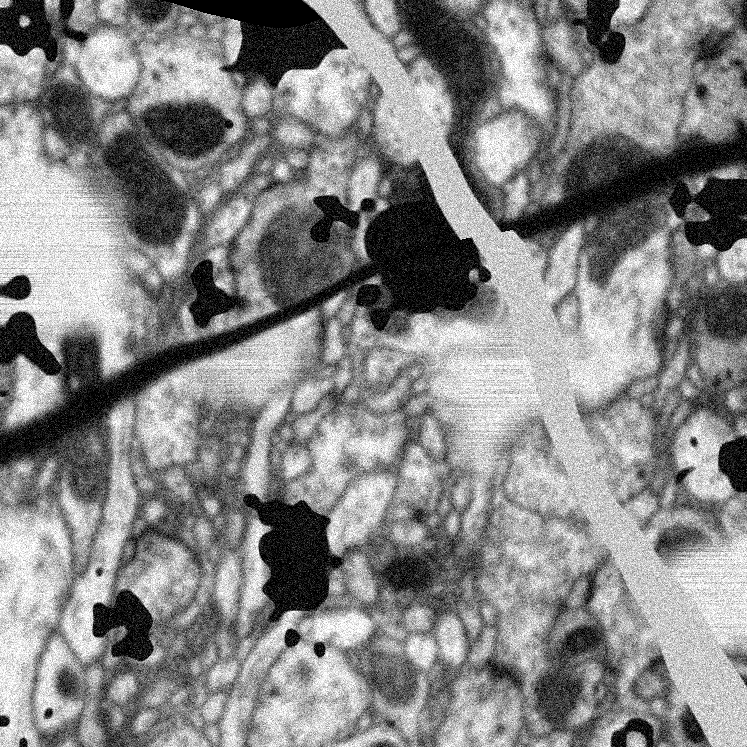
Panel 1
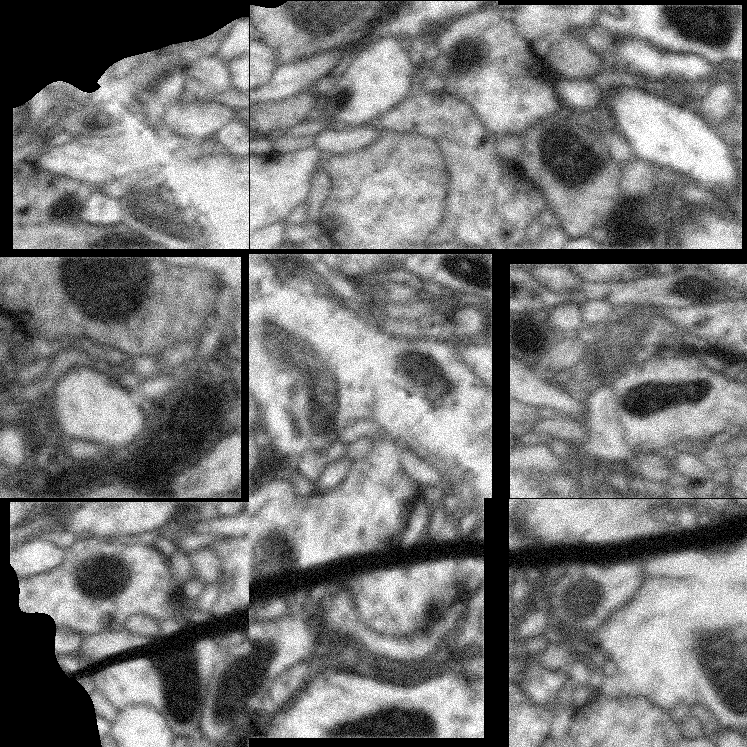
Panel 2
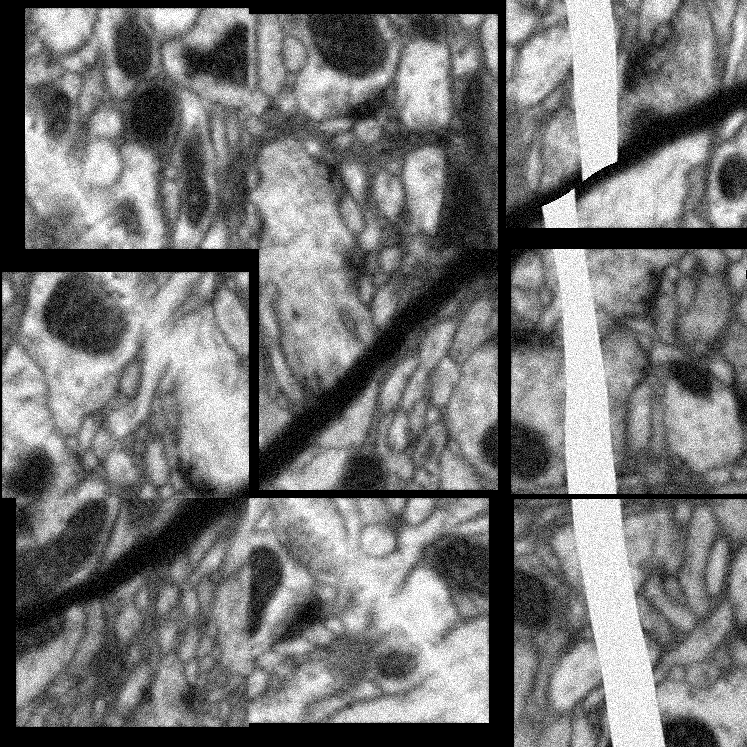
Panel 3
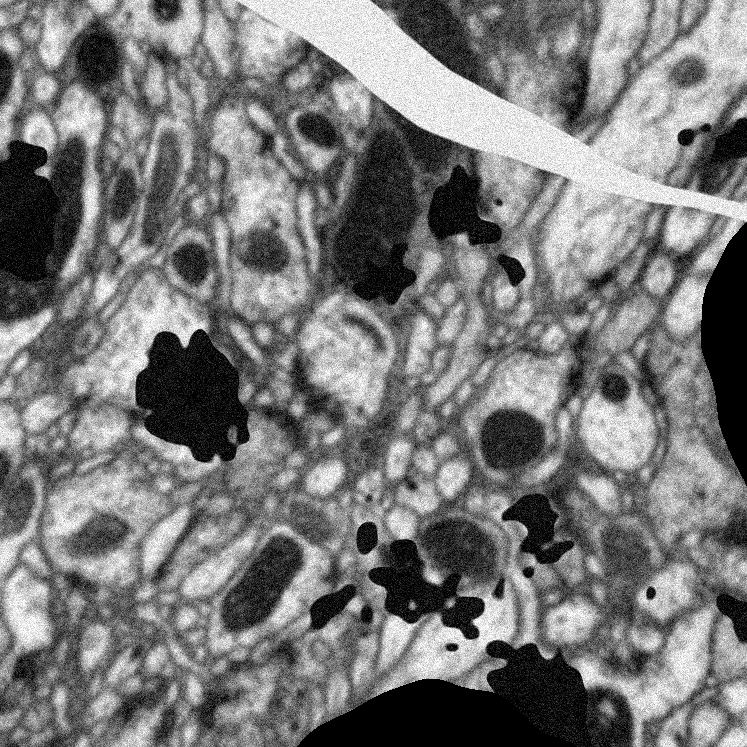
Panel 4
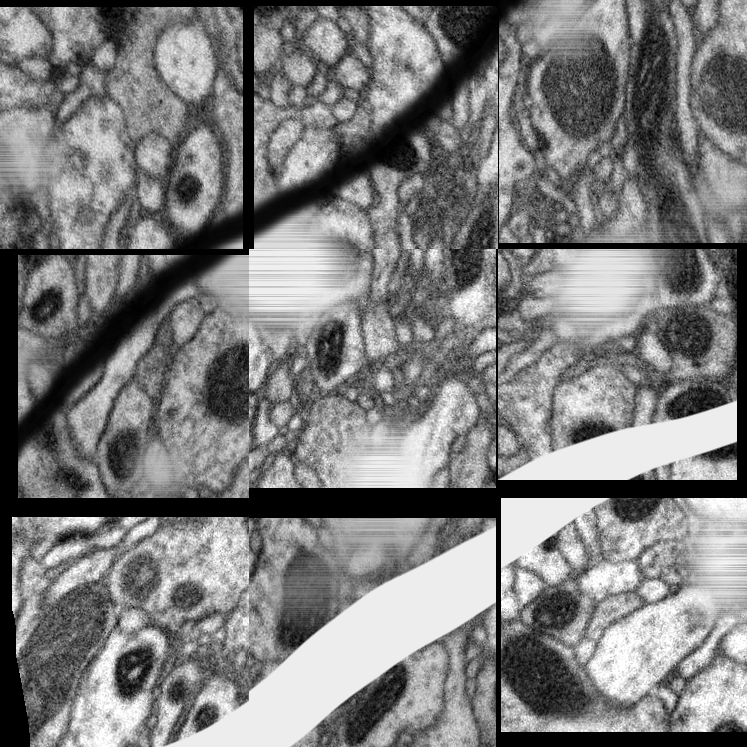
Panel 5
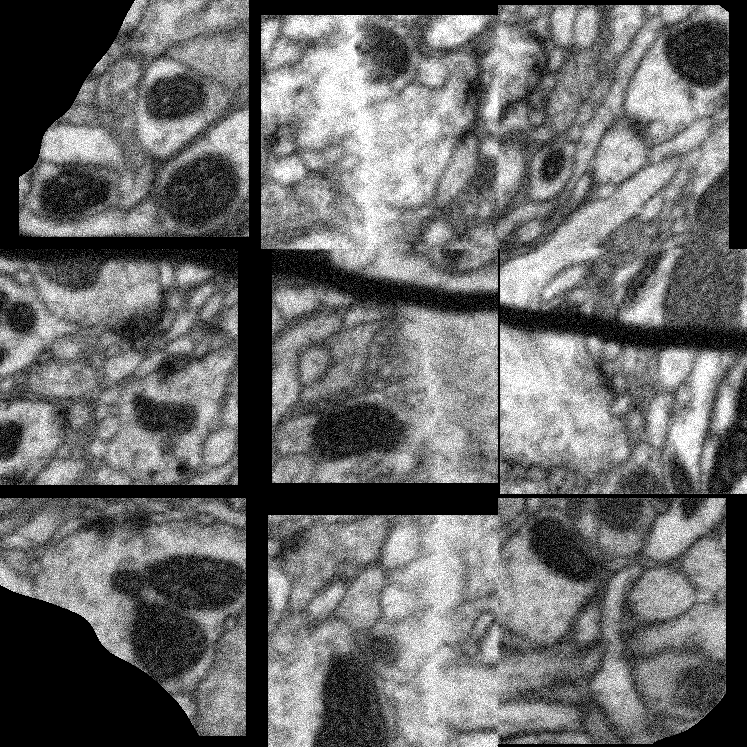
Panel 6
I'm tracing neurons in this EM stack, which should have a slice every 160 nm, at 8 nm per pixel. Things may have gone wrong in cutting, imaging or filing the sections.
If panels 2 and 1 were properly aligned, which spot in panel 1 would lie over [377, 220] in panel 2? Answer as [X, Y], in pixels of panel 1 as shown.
[535, 453]

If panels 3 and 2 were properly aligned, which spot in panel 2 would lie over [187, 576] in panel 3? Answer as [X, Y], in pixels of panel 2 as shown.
[677, 481]

